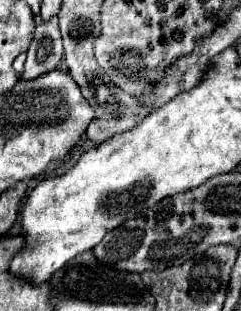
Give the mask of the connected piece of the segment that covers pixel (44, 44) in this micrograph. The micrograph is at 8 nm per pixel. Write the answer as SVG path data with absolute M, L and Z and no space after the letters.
M53 17L51 21L37 25L37 29L35 29L35 37L27 51L23 79L29 81L43 73L49 73L55 67L59 67L61 61L63 61L61 33L59 33L57 17Z

